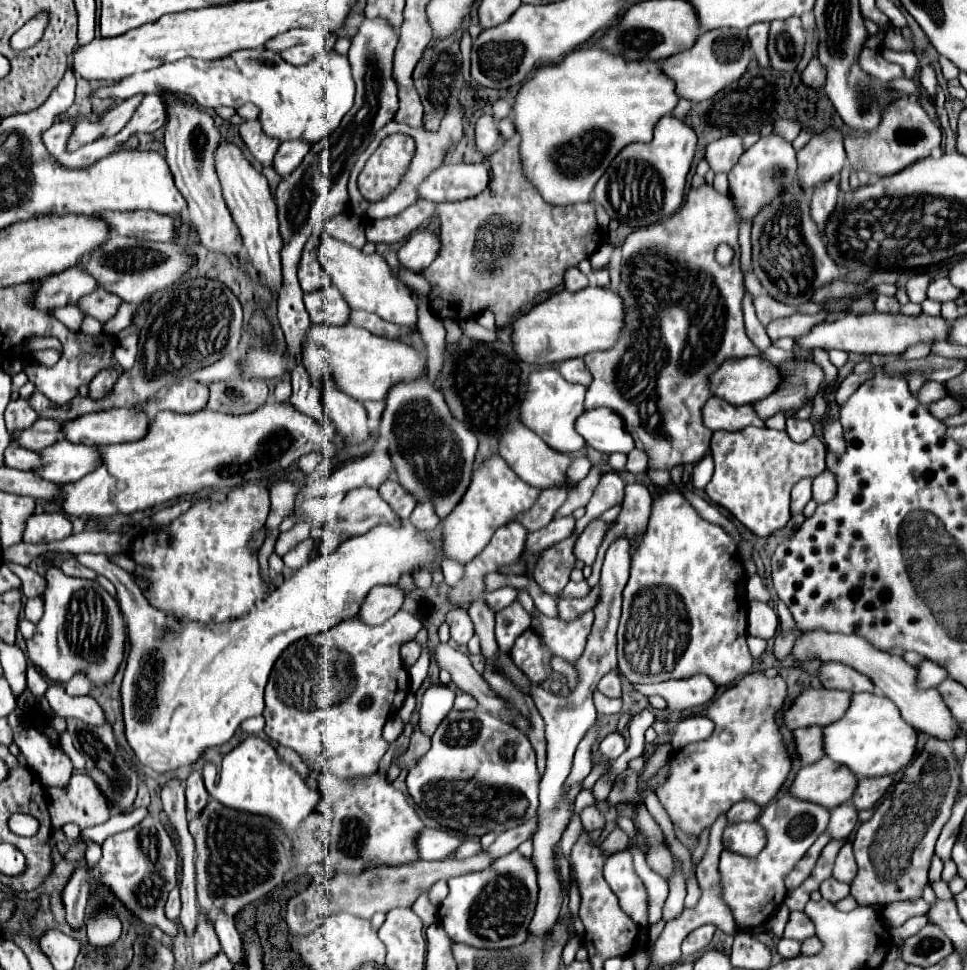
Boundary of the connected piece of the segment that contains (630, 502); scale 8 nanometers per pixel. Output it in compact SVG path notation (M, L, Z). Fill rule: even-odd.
M631 483L625 487L625 501L621 505L621 513L617 515L613 525L607 529L593 563L592 573L586 580L591 588L599 583L605 553L611 541L624 535L632 545L647 527L647 513L651 513L651 503L653 503L653 497L645 485Z

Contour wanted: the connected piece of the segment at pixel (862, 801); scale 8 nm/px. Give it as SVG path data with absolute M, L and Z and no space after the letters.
M883 775L883 777L869 777L861 779L851 803L857 809L873 809L877 801L887 793L887 789L893 785L895 775Z

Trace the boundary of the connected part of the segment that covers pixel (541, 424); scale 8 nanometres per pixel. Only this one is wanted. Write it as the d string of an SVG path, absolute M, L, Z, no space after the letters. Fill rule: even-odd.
M555 367L535 371L529 377L529 389L521 403L521 423L525 423L531 431L535 431L555 451L563 453L579 451L585 445L585 439L575 431L575 421L585 411L583 399L585 399L585 387L565 381Z

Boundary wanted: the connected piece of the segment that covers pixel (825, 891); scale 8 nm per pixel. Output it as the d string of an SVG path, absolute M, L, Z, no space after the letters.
M829 877L827 881L823 881L821 885L821 895L823 899L831 901L831 903L837 903L841 901L843 897L849 895L849 885L847 883L841 883L841 881L835 881L833 877Z

